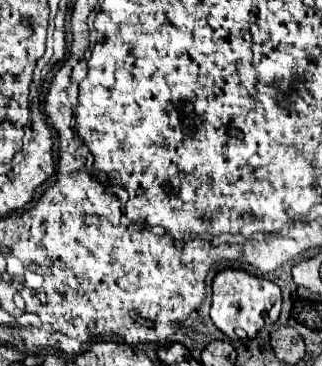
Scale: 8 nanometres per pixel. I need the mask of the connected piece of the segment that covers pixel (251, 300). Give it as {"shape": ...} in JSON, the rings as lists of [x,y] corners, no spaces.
{"shape":[[[225,269],[213,279],[213,305],[211,305],[211,321],[213,325],[233,339],[233,329],[241,327],[249,339],[255,339],[259,329],[267,325],[275,325],[281,313],[281,289],[267,279],[249,275],[239,269]]]}

